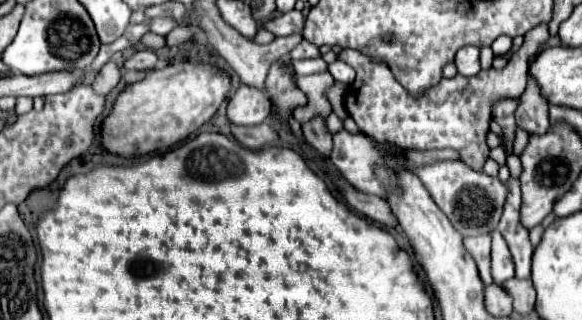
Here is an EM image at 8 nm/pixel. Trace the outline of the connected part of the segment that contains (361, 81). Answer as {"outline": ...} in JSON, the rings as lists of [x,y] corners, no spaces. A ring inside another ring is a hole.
{"outline":[[[538,24],[524,36],[524,44],[516,50],[508,66],[502,70],[480,70],[476,76],[442,78],[442,82],[430,88],[422,98],[410,98],[386,64],[372,62],[358,50],[344,48],[338,60],[350,64],[356,70],[356,80],[344,92],[346,112],[354,118],[358,128],[370,134],[378,142],[392,142],[406,150],[436,150],[452,148],[460,154],[460,160],[472,170],[480,172],[488,160],[488,124],[492,118],[492,104],[498,98],[520,98],[528,80],[528,62],[548,40],[548,24]]]}

